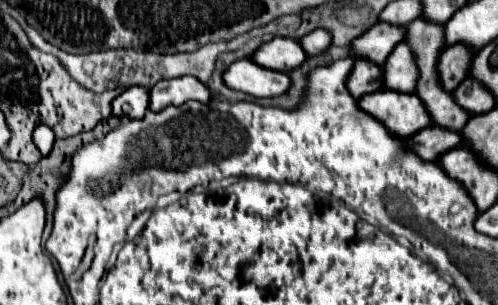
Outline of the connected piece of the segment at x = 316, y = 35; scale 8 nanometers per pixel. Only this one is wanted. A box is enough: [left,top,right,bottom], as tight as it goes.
[301,28,333,56]

